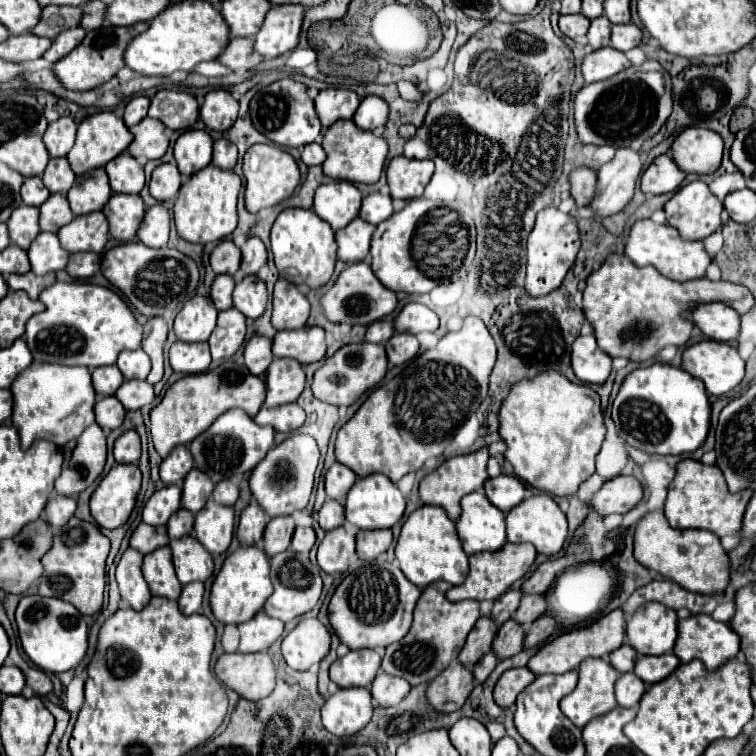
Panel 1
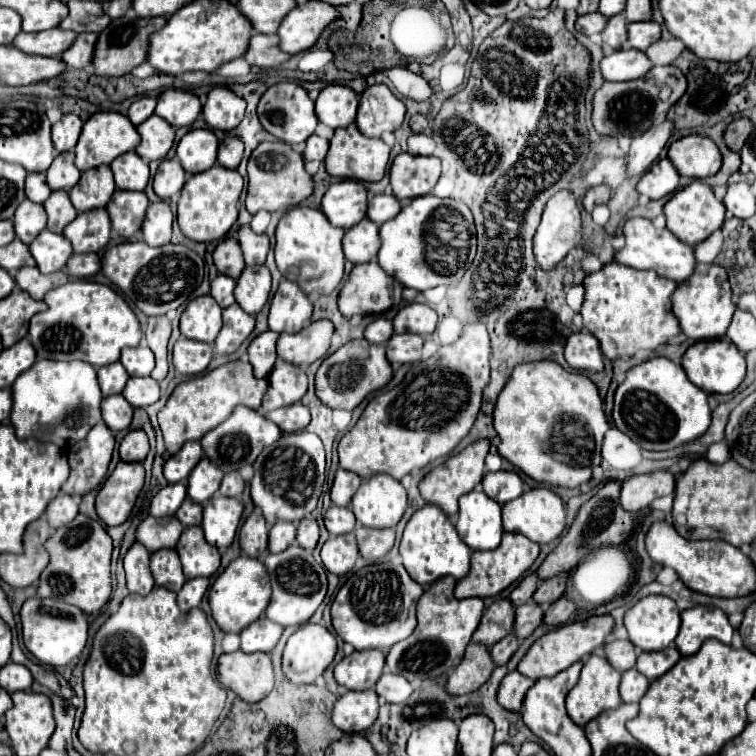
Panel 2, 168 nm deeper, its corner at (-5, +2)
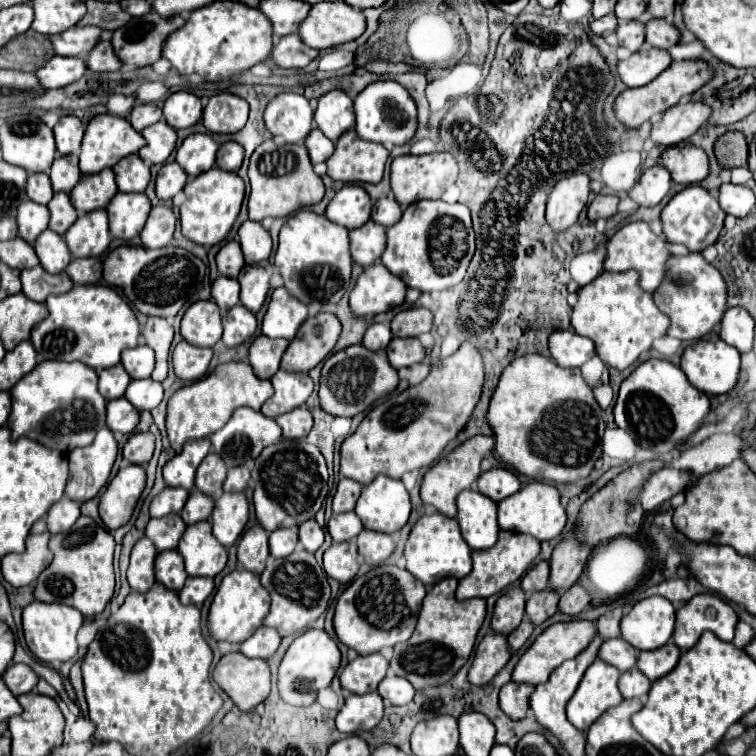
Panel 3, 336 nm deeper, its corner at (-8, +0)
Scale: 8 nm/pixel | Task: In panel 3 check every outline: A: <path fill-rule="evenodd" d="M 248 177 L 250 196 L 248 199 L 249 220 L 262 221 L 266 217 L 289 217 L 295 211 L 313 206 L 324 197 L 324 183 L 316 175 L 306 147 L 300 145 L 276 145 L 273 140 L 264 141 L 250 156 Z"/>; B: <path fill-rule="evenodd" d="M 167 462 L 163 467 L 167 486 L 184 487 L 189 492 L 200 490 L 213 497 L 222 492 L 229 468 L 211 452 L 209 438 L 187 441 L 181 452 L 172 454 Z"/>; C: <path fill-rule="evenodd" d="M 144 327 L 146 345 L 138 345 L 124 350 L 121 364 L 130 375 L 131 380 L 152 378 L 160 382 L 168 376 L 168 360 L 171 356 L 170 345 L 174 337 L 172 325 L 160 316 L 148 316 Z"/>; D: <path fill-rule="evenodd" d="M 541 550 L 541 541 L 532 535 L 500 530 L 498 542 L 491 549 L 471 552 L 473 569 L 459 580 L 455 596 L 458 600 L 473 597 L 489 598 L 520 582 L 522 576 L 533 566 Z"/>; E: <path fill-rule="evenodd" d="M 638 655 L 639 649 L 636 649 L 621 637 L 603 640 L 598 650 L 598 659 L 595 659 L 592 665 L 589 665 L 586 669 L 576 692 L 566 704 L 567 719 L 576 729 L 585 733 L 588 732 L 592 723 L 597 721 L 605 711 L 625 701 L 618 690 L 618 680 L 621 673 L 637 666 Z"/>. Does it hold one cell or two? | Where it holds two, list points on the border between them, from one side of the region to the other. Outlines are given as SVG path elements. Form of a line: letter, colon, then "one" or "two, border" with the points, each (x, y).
A: one
B: two, border (211, 452), (199, 463), (195, 470), (195, 489)
C: two, border (146, 345), (154, 351), (154, 368), (150, 374), (151, 377)
D: one
E: two, border (598, 659), (603, 659), (612, 664), (621, 672)

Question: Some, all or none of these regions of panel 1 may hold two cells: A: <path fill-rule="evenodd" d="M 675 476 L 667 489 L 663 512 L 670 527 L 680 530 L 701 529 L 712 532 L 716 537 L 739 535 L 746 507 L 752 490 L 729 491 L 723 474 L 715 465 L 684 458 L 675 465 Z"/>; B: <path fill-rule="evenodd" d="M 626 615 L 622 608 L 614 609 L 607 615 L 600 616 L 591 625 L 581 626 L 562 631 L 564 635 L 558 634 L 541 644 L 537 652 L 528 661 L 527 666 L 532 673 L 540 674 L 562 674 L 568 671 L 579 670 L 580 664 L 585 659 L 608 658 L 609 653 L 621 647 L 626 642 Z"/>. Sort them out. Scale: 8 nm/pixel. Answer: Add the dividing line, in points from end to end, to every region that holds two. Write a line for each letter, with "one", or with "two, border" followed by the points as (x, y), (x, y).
A: one
B: one

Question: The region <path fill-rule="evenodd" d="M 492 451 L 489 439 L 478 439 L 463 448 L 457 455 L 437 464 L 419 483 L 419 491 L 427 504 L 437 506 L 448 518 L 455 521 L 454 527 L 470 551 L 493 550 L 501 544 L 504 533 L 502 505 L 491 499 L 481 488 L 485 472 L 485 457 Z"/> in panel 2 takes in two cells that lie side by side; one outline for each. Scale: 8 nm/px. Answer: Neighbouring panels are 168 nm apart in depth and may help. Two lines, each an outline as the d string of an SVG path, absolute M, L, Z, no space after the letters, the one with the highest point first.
M478 439L463 448L457 455L450 455L447 460L437 464L419 483L419 491L427 504L437 506L448 518L453 519L459 511L458 499L465 493L478 489L482 484L485 472L485 457L492 451L489 439Z
M478 488L462 495L458 507L454 527L470 551L493 550L501 544L502 505Z

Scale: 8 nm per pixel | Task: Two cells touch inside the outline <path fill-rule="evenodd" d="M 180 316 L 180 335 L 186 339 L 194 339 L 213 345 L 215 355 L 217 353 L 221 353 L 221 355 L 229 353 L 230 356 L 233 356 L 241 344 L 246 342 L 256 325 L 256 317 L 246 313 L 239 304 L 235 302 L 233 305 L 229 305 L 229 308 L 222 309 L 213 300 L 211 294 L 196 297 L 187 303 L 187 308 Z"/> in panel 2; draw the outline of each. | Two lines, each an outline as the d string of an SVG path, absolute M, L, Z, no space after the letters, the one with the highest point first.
M211 294L196 297L180 315L180 335L213 345L222 329L222 308Z
M236 302L222 309L222 329L213 344L214 353L229 353L230 356L246 342L255 327L256 317L241 309Z

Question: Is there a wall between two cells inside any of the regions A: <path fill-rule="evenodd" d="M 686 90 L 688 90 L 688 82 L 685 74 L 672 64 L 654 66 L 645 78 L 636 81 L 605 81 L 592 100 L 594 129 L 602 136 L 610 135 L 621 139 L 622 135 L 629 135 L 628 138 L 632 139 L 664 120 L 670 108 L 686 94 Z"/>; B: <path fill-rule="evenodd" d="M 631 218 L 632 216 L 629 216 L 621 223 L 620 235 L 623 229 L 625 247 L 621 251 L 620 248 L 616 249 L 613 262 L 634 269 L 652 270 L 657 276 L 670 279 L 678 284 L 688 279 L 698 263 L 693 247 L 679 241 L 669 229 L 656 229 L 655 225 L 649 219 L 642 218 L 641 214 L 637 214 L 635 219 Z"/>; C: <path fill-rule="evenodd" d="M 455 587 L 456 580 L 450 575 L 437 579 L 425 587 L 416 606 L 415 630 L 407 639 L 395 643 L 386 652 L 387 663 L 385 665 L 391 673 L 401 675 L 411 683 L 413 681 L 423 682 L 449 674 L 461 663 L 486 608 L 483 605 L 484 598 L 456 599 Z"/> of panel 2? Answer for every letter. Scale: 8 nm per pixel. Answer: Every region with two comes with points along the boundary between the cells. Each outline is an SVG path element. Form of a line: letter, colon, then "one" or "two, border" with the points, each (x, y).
A: one
B: one
C: one

